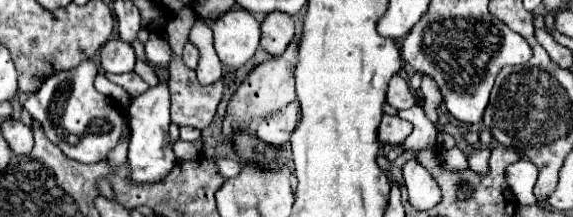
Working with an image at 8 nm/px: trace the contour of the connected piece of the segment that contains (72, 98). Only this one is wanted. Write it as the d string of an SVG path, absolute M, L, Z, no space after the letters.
M90 59L82 61L76 69L60 71L48 77L42 83L42 87L36 93L32 93L24 103L24 109L36 121L42 123L46 137L54 145L58 145L66 157L88 165L106 159L106 155L120 141L120 135L126 127L122 111L118 109L116 101L96 91L96 73L98 69Z

